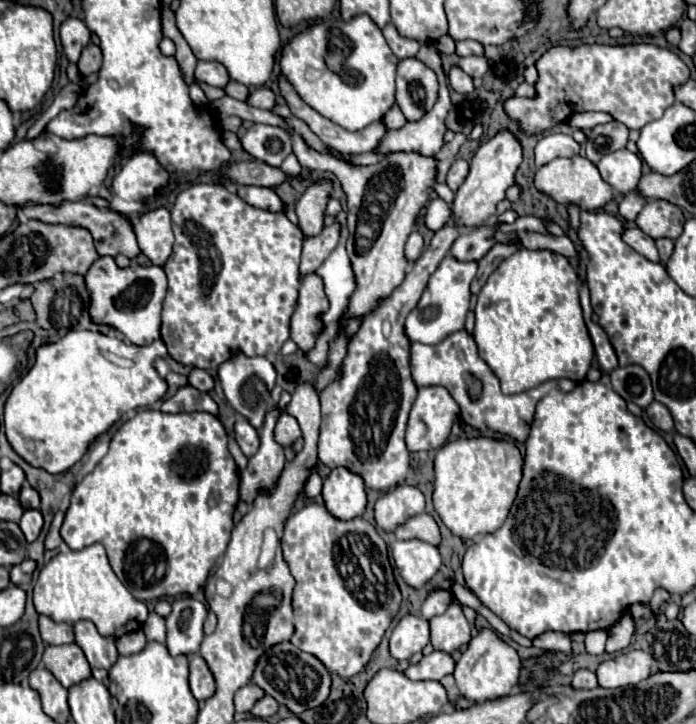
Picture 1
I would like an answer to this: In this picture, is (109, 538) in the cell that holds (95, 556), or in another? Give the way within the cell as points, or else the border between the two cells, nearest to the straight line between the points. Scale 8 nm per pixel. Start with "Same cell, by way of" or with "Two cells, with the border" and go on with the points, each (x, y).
Two cells, with the border (69, 549), (83, 550), (86, 546), (91, 546), (95, 543), (102, 544), (112, 570), (133, 596)

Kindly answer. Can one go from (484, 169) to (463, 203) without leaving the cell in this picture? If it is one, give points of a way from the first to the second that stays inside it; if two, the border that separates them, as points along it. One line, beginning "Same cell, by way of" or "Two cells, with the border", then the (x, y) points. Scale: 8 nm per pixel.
Same cell, by way of (472, 184)

